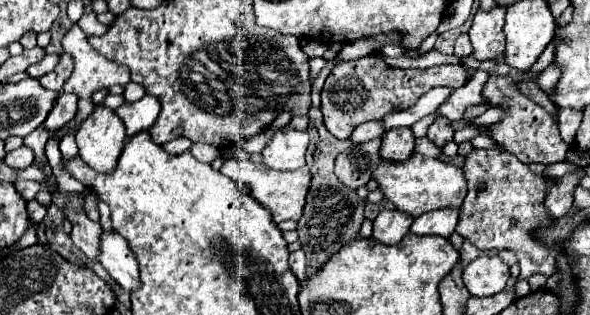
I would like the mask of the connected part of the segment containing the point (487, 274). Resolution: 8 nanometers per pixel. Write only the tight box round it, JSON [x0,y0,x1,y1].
[463,256,511,296]

